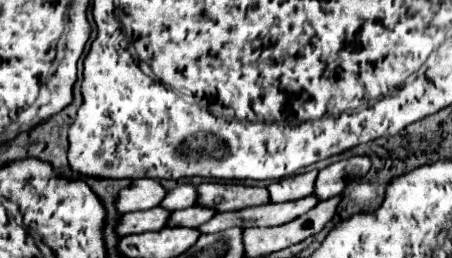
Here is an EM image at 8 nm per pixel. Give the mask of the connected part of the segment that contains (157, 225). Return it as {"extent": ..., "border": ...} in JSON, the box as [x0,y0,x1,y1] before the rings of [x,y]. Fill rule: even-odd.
{"extent":[116,206,172,236],"border":[[[156,206],[156,208],[150,208],[150,210],[140,210],[140,212],[128,212],[128,214],[122,216],[120,226],[116,228],[116,232],[120,236],[154,232],[154,230],[160,230],[168,224],[170,214],[172,212],[168,212],[162,206]]]}

